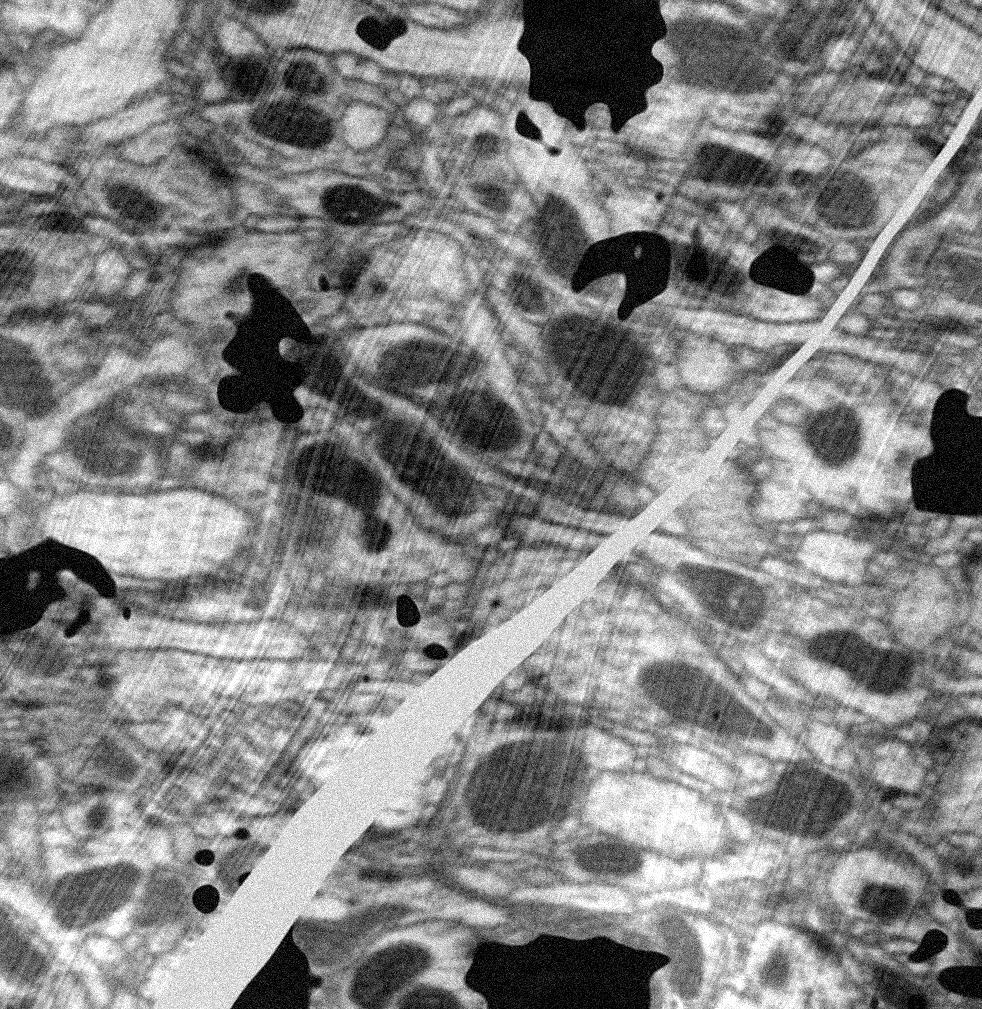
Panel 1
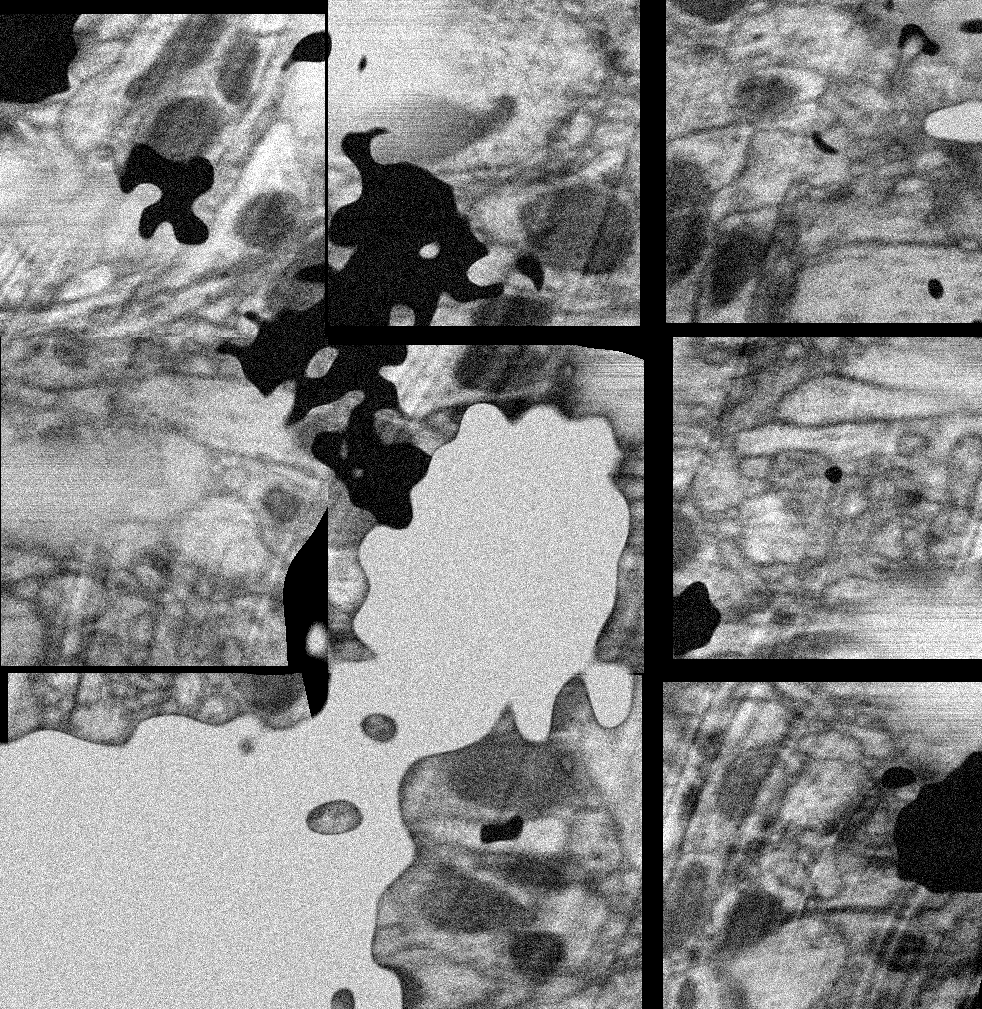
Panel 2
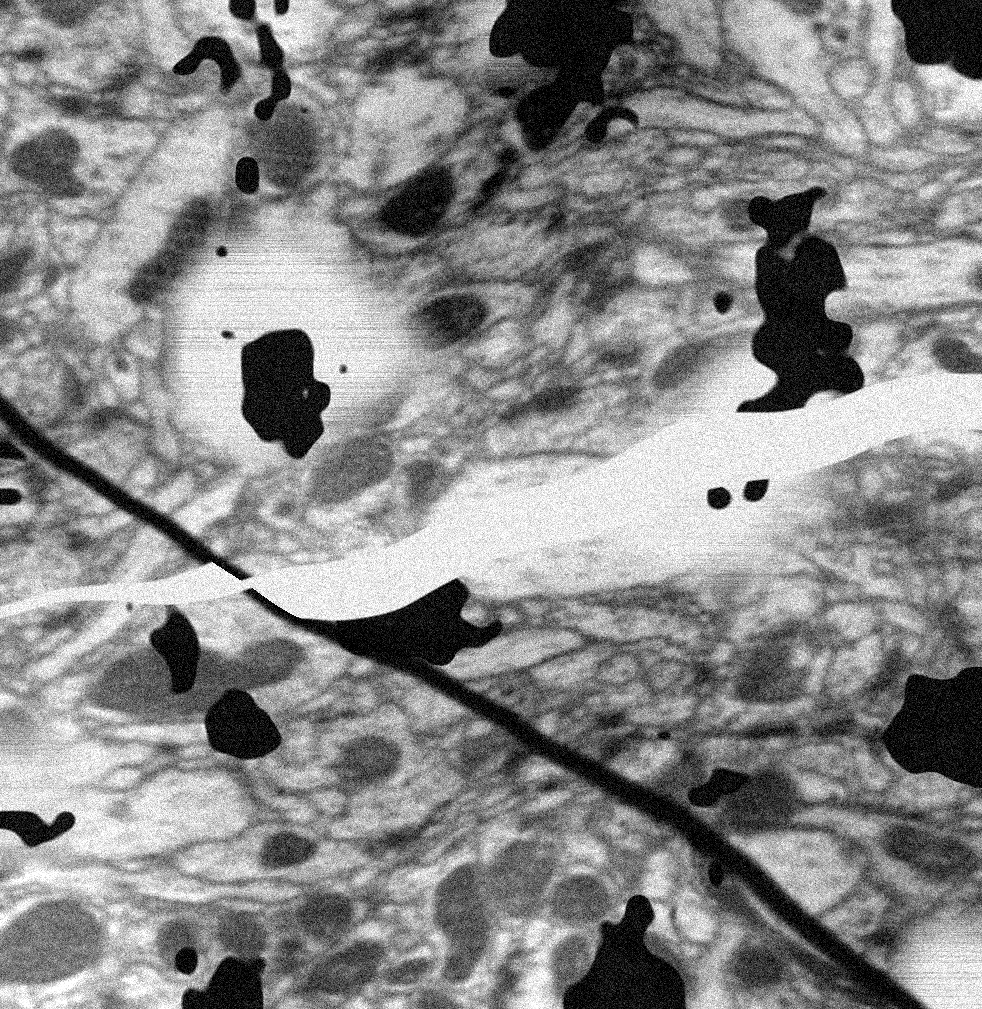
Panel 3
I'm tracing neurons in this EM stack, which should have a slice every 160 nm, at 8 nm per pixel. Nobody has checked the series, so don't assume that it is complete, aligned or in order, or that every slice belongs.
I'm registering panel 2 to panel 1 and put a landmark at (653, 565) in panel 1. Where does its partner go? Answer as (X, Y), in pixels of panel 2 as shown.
(109, 334)

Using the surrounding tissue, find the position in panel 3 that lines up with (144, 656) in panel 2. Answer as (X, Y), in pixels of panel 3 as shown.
(838, 539)

